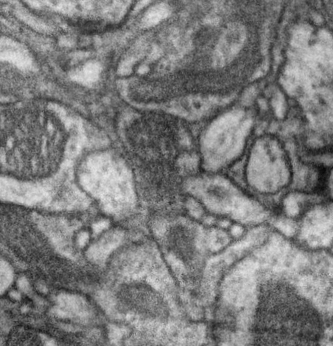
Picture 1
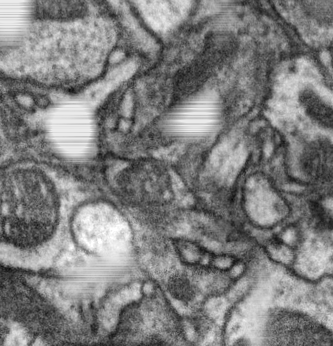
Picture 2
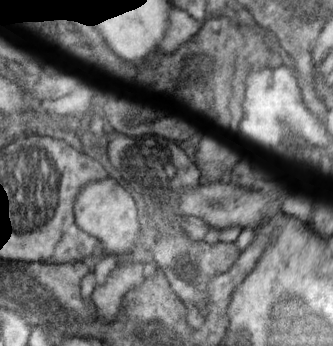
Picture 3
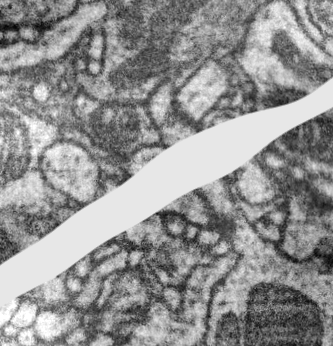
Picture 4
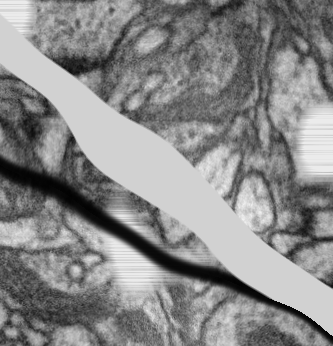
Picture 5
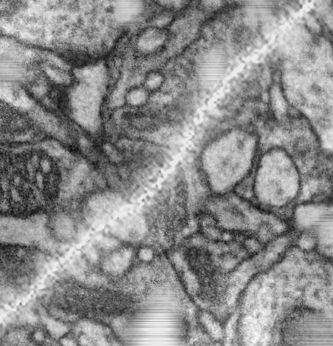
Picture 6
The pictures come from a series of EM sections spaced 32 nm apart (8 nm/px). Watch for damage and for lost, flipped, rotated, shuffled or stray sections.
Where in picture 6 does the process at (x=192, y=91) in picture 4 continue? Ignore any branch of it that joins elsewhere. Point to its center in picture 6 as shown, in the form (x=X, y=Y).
(x=229, y=160)

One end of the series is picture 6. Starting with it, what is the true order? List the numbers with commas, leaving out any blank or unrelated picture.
6, 5, 1, 3, 2, 4

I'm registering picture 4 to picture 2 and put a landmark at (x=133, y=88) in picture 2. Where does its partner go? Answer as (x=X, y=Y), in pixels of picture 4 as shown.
(x=105, y=28)

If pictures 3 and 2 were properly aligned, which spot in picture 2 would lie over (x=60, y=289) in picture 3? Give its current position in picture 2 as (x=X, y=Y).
(x=59, y=301)

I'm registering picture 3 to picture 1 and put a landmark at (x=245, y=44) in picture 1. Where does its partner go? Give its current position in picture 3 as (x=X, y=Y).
(x=202, y=103)

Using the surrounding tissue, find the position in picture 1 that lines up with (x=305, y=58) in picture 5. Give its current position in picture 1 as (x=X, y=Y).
(x=319, y=29)

